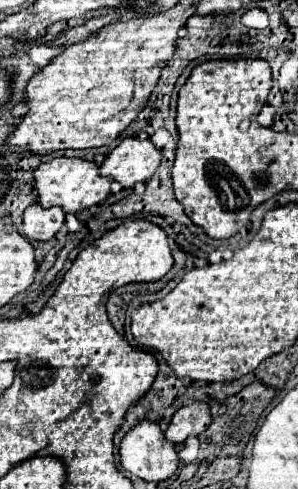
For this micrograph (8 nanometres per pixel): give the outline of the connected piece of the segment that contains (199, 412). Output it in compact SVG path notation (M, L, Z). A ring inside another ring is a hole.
M190 402L182 406L171 419L165 438L178 445L188 436L200 436L210 424L210 406L206 402Z

